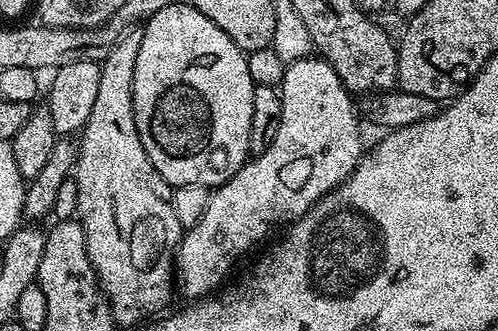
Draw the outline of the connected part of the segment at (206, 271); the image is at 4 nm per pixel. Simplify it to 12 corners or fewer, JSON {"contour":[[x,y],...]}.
{"contour":[[326,59],[288,64],[275,141],[210,194],[175,283],[214,294],[361,159]]}

